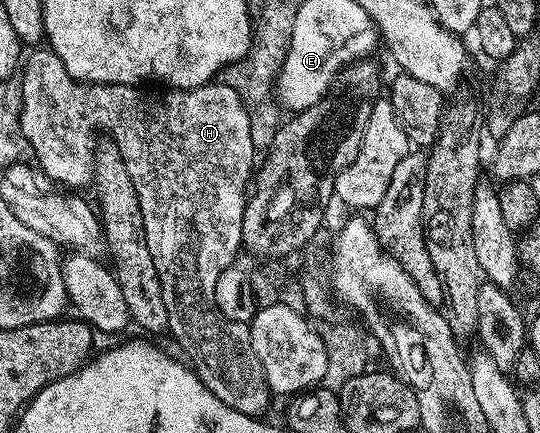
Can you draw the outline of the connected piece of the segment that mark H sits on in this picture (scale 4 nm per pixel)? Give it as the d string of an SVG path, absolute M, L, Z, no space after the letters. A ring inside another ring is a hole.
M38 46L31 52L34 53L30 57L29 55L25 57L20 68L22 110L18 124L22 128L23 141L28 145L28 148L30 143L30 148L34 151L35 158L33 157L33 159L42 175L66 190L82 190L85 184L87 187L94 179L94 150L96 147L94 135L97 132L110 132L109 139L118 145L120 158L124 160L124 166L132 178L132 186L136 186L140 214L142 215L142 235L148 246L148 254L152 254L152 262L156 262L156 274L160 278L160 286L164 290L164 306L168 306L169 335L172 334L178 339L179 346L186 351L187 357L185 356L185 359L189 361L192 368L192 363L194 363L193 371L204 382L204 386L208 386L208 390L212 390L212 394L216 394L216 398L220 398L220 402L232 406L232 410L240 410L240 414L261 417L262 411L269 406L270 400L272 401L272 393L266 381L264 370L260 366L260 358L256 358L256 350L252 350L250 326L224 318L224 314L220 314L217 306L214 305L216 278L220 278L223 270L239 259L238 252L240 253L242 248L242 219L248 199L248 185L251 183L252 173L256 168L256 153L252 146L252 126L248 118L248 110L244 106L240 94L236 94L236 90L232 86L221 82L211 82L199 88L154 90L158 92L145 92L147 90L145 87L133 84L83 84L70 77L68 70L64 70L64 62L60 62L58 55L51 52L49 47Z

